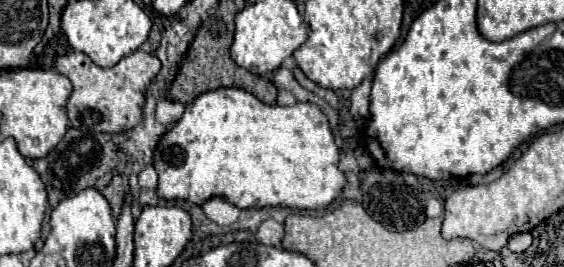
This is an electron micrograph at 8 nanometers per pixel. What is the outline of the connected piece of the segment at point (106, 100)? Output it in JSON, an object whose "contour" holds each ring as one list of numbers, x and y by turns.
{"contour":[[136,50,124,56,116,66,100,68,86,54,70,52,60,56,54,68,74,86,66,104,68,120,74,128,88,132,122,132,138,124,144,104,144,88,158,74,160,60,148,52]]}

